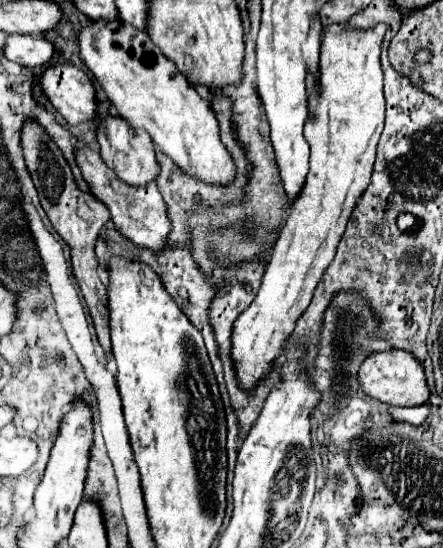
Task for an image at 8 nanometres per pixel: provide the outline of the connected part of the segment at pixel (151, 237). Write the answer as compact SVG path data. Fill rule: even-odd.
M78 146L76 152L76 164L84 176L84 180L90 186L92 196L96 196L108 210L110 218L120 234L124 234L128 240L138 244L140 248L150 248L154 252L160 252L166 246L168 232L170 232L170 222L166 218L166 204L156 188L156 184L146 184L146 186L132 186L124 184L106 164L102 162L98 150L90 146Z

